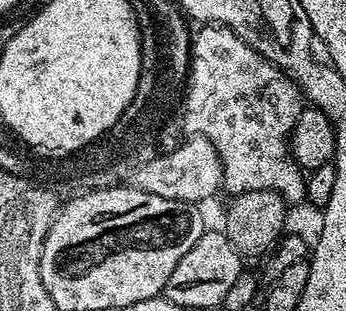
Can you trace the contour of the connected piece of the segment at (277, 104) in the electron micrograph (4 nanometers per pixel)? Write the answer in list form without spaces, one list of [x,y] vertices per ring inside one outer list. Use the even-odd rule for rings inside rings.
[[[202,25],[193,32],[190,45],[188,85],[191,88],[189,128],[206,132],[213,139],[222,162],[222,187],[227,196],[250,190],[272,190],[282,195],[287,205],[301,203],[306,197],[304,172],[290,156],[290,134],[300,117],[304,96],[293,81],[272,61],[252,49],[232,29]]]

